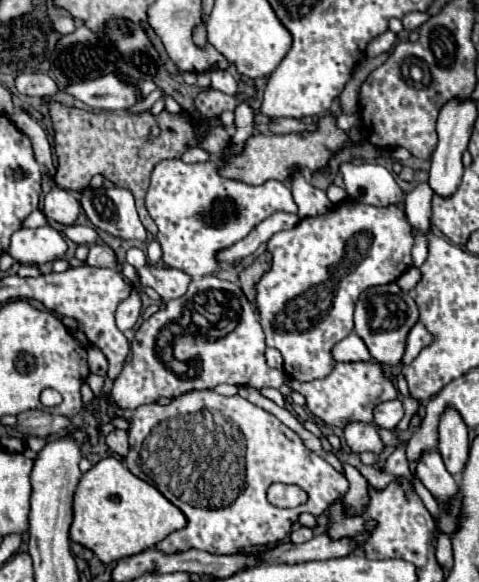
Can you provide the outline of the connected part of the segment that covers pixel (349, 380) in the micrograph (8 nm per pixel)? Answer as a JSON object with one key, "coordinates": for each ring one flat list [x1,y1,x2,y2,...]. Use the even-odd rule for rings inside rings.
{"coordinates":[[358,361,358,363,336,363,328,377,314,379,308,383,300,383,296,379,286,377,286,383,292,391,298,391,306,397,308,409,320,417,328,425,336,425,342,429,346,421,366,421,372,423,372,411,376,405,396,399,398,389,392,379,382,371,382,365,376,361]]}

